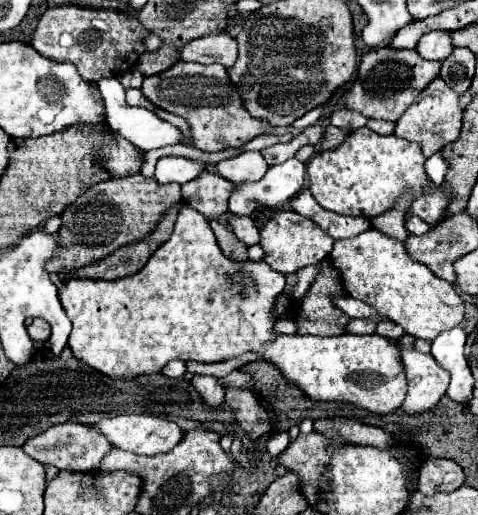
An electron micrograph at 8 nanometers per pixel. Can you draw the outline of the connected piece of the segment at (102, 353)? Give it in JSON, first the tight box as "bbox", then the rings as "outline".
{"bbox":[60,204,408,414],"outline":[[[182,204],[170,240],[150,256],[148,264],[140,272],[112,282],[84,278],[70,278],[64,282],[60,288],[60,300],[72,320],[68,346],[80,362],[114,380],[160,372],[160,368],[174,358],[184,362],[224,362],[240,358],[246,352],[254,352],[260,354],[264,362],[276,366],[290,384],[316,402],[346,402],[374,414],[394,412],[402,404],[408,390],[398,346],[378,334],[340,334],[330,338],[310,334],[278,334],[274,330],[278,320],[276,300],[282,294],[284,284],[284,276],[272,270],[264,260],[236,262],[226,258],[208,220],[192,206]]]}

